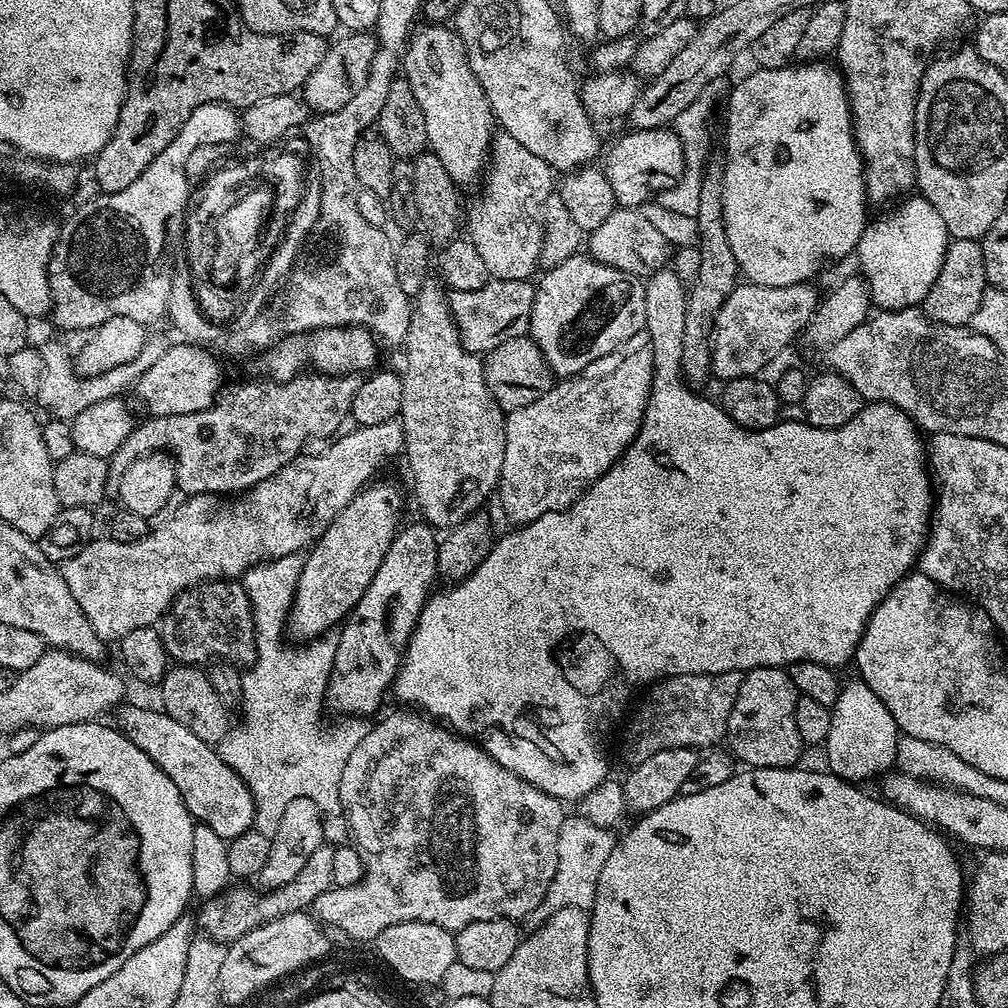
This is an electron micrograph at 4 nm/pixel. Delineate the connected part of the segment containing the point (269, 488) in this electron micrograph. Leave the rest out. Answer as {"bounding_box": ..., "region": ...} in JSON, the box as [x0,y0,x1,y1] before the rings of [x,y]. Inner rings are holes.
{"bounding_box":[63,419,405,642],"region":[[[399,419],[378,422],[378,426],[356,426],[353,429],[353,432],[345,431],[337,435],[331,443],[324,446],[329,448],[324,448],[313,456],[297,456],[270,478],[237,495],[233,504],[228,501],[231,499],[216,494],[188,496],[176,509],[171,509],[172,517],[161,528],[153,527],[138,542],[127,544],[111,538],[96,538],[78,554],[63,561],[64,580],[88,620],[88,628],[96,631],[104,640],[119,642],[123,636],[130,634],[130,630],[153,627],[175,602],[176,597],[194,585],[209,580],[236,580],[258,564],[283,556],[295,556],[315,544],[334,522],[334,518],[338,518],[341,510],[375,477],[372,475],[376,470],[387,460],[392,460],[405,451],[404,430]]]}

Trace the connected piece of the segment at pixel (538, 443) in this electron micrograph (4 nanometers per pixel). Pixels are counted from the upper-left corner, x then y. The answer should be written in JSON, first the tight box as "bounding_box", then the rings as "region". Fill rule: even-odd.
{"bounding_box":[498,331,654,525],"region":[[[647,331],[634,334],[626,343],[619,344],[610,354],[590,362],[577,376],[561,379],[538,402],[507,413],[505,428],[505,458],[498,485],[498,497],[504,512],[513,525],[529,524],[547,512],[562,512],[600,476],[605,476],[616,465],[620,455],[632,445],[644,425],[644,411],[652,393],[654,354],[652,339]]]}

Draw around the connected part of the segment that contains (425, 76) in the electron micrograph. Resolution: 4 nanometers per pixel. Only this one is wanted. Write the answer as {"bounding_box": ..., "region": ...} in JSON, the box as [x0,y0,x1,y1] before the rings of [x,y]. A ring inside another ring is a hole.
{"bounding_box":[402,22,494,186],"region":[[[428,22],[425,25],[425,28],[417,27],[409,35],[404,49],[402,76],[407,80],[410,90],[414,90],[414,98],[418,98],[418,106],[422,106],[422,118],[426,118],[428,148],[436,155],[438,162],[446,166],[446,174],[450,174],[452,181],[457,186],[465,186],[464,184],[474,183],[476,179],[479,181],[485,171],[494,135],[492,107],[488,104],[478,78],[474,78],[474,70],[470,66],[460,37],[451,27],[443,23]]]}

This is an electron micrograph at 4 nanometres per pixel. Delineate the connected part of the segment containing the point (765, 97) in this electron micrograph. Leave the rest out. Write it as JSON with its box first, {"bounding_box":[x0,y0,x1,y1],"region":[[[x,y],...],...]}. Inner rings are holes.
{"bounding_box":[722,62,870,288],"region":[[[796,62],[782,68],[757,67],[755,71],[745,80],[738,81],[736,89],[728,96],[728,125],[724,128],[724,152],[728,157],[723,157],[722,160],[722,206],[726,238],[730,238],[730,250],[734,250],[734,258],[745,281],[767,288],[807,284],[816,278],[812,276],[818,275],[831,260],[840,260],[843,256],[851,257],[855,253],[856,244],[862,238],[866,221],[869,219],[870,201],[864,190],[864,158],[860,155],[860,148],[852,133],[852,108],[848,105],[848,89],[844,86],[844,77],[833,65],[831,68],[828,62]]]}

